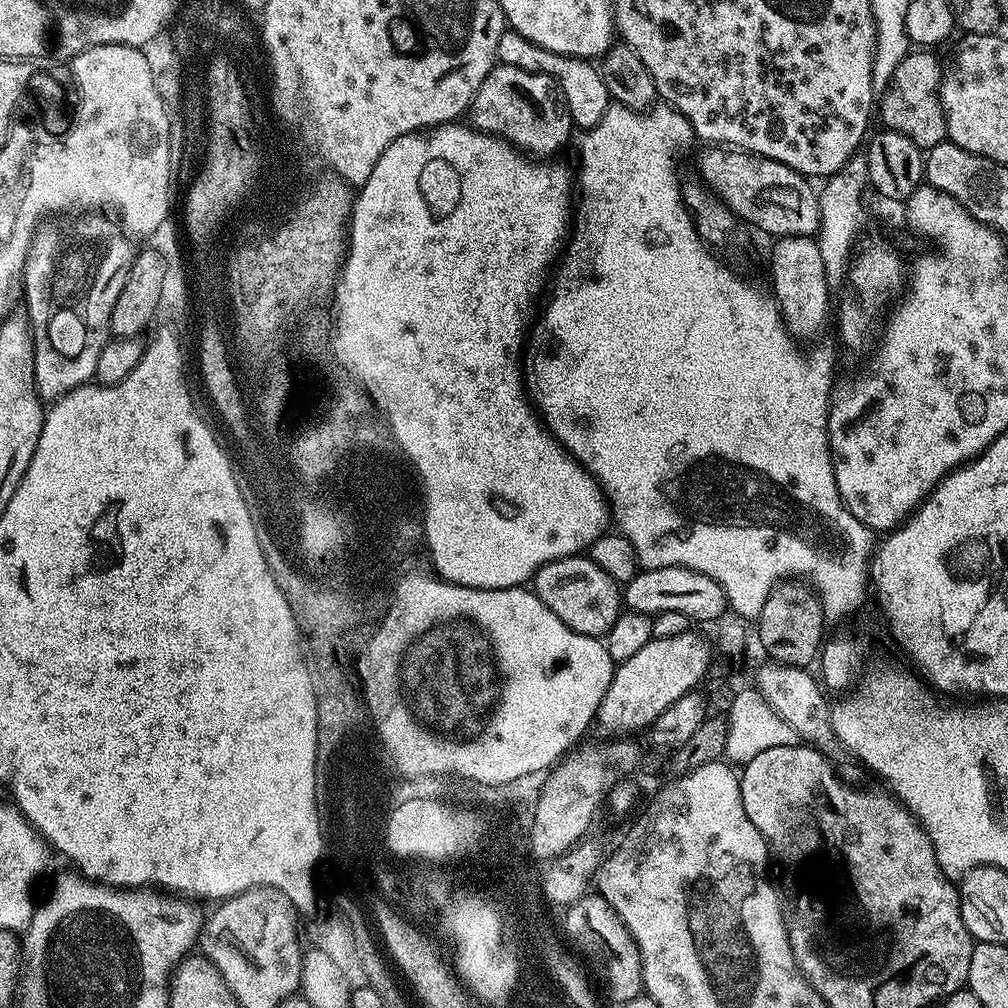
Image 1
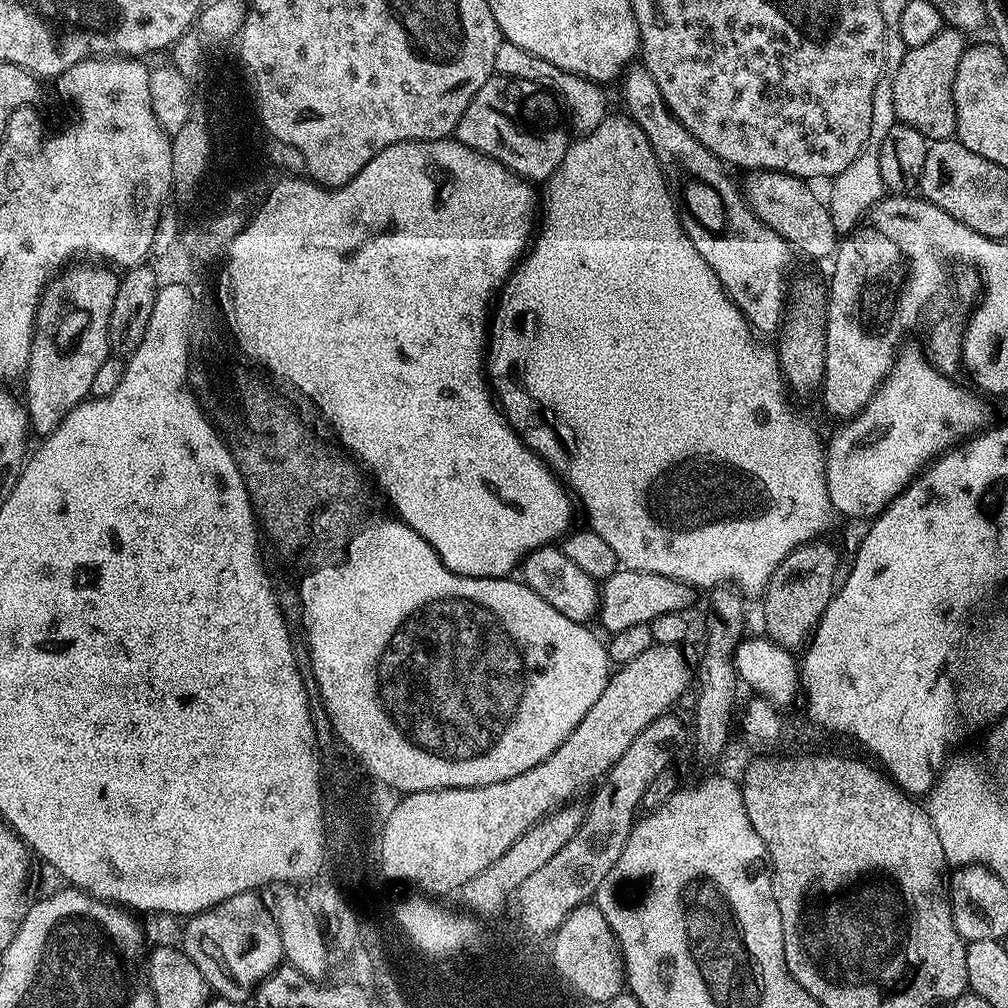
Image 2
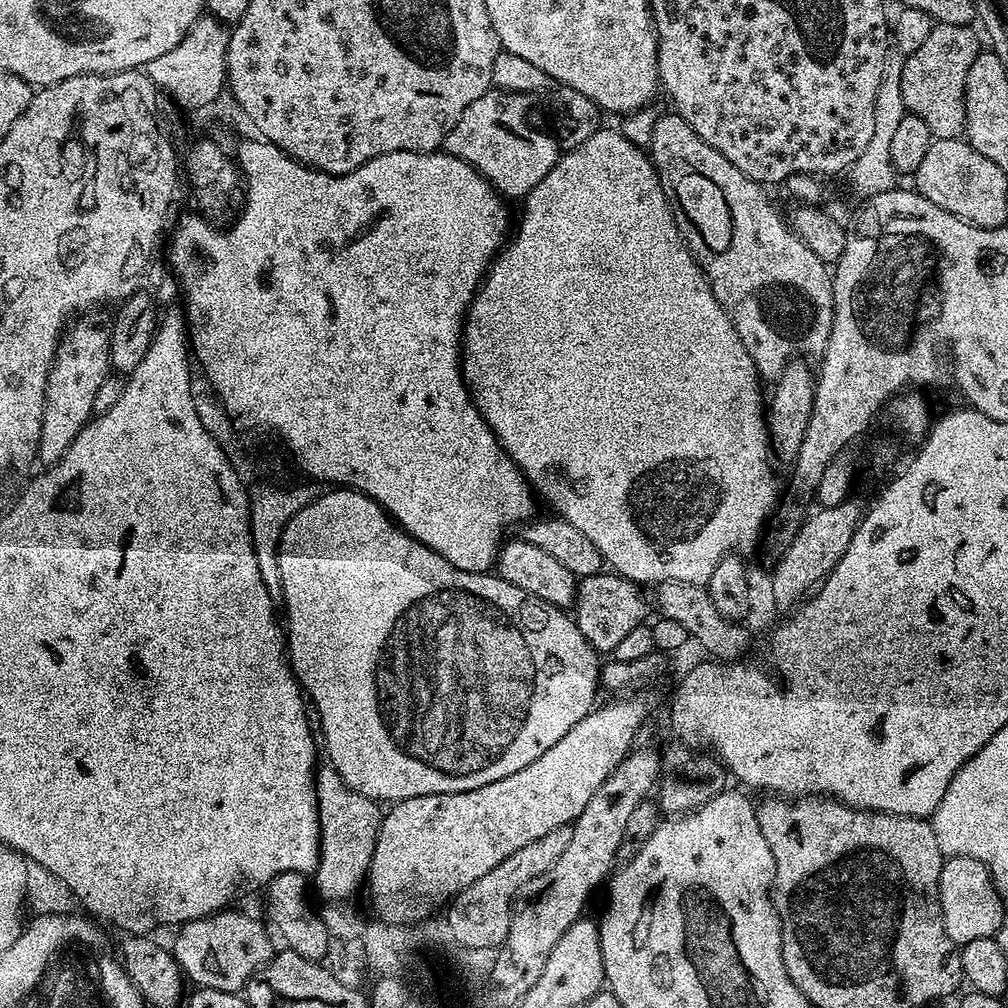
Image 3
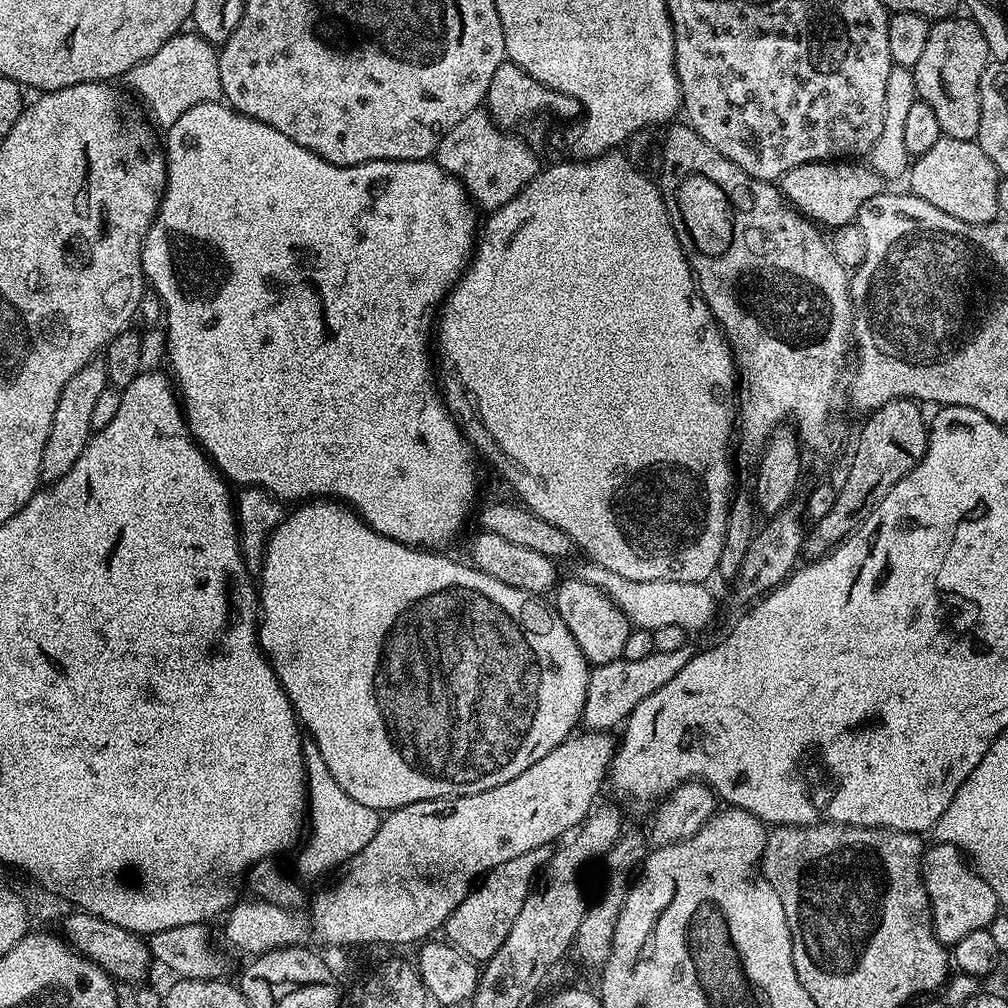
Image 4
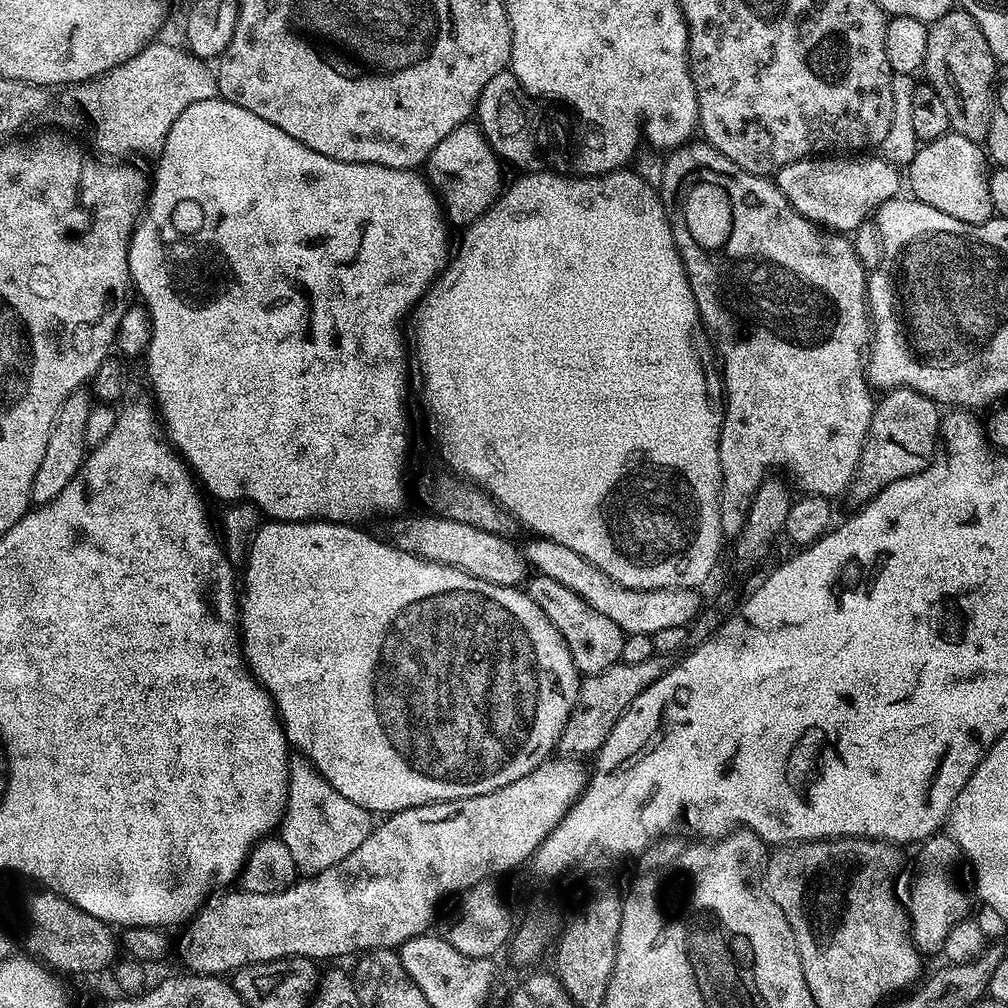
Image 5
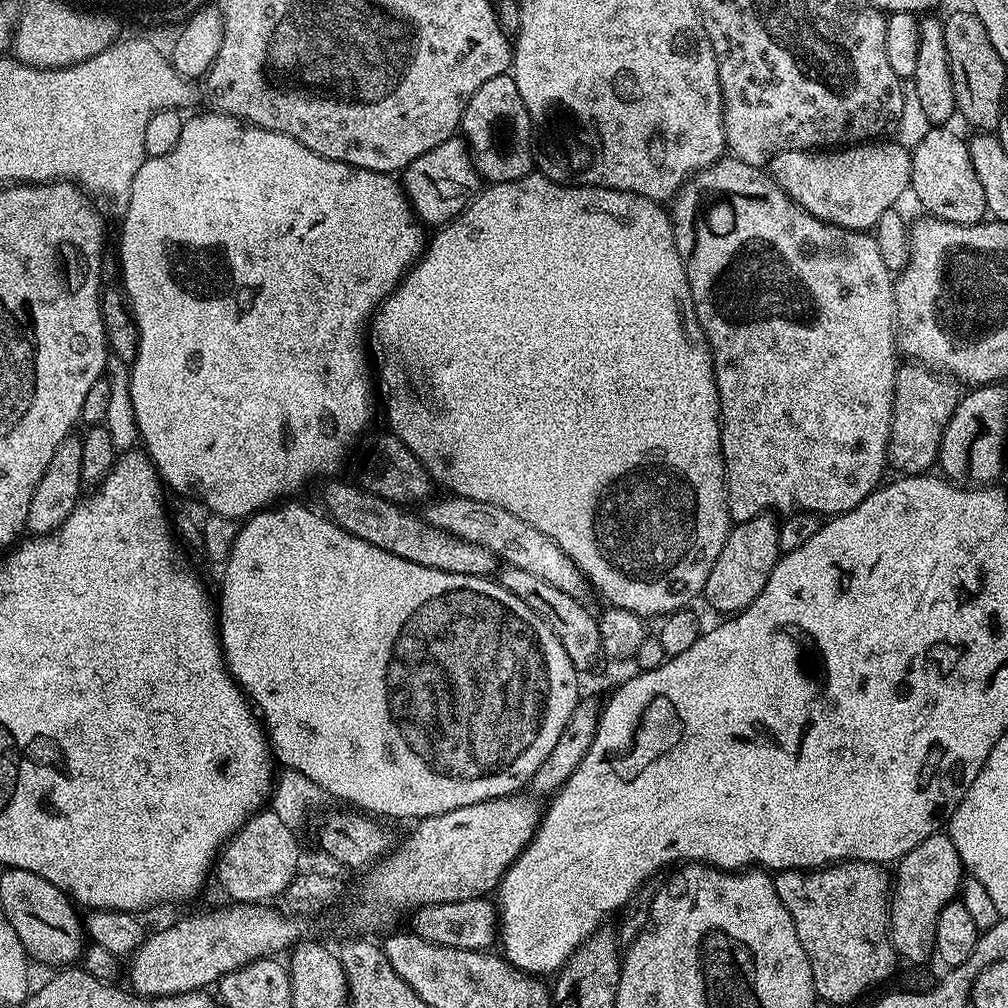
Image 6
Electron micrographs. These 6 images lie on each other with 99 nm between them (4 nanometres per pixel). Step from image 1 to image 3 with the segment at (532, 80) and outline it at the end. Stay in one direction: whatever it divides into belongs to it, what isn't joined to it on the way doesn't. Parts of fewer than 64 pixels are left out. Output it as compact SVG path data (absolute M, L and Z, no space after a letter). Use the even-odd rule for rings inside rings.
M490 90L482 94L482 98L462 110L462 118L458 118L454 130L446 134L443 151L474 165L501 197L527 196L546 174L550 174L562 155L562 148L556 145L548 129L548 112L540 105L540 100L539 95L531 92Z

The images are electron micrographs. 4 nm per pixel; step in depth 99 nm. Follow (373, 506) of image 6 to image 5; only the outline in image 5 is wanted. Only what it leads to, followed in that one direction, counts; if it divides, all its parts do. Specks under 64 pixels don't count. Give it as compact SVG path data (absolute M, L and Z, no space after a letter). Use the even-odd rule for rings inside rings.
M420 514L424 516L396 516L388 524L386 539L389 544L406 554L414 554L418 558L433 564L445 564L451 568L462 570L474 578L482 578L486 582L494 582L498 586L515 588L525 583L530 572L530 565L524 559L523 551L517 544L511 544L500 532L487 532L478 526L470 526L466 522L454 522L435 514Z

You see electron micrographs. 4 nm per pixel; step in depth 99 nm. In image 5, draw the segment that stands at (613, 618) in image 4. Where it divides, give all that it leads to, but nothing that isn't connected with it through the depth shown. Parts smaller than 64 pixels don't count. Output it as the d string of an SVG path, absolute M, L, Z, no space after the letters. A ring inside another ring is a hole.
M529 575L526 580L526 591L528 597L540 607L542 614L550 618L550 622L566 642L576 671L581 677L602 674L602 670L610 670L610 666L621 663L620 655L626 633L614 622L610 622L606 614L598 614L598 610L594 610L590 602L578 598L574 590L569 590L562 586L562 582L549 576Z

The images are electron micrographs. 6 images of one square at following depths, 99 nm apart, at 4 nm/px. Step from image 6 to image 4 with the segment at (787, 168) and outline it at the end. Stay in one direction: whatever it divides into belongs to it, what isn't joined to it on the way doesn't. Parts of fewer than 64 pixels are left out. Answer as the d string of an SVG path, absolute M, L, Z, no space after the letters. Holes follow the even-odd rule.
M821 162L818 164L803 164L794 166L785 176L781 176L778 187L785 200L800 213L807 216L809 220L817 225L825 226L829 224L832 230L838 229L845 224L855 221L858 210L870 198L874 198L882 190L882 181L877 172L872 171L871 167L860 165L860 162Z

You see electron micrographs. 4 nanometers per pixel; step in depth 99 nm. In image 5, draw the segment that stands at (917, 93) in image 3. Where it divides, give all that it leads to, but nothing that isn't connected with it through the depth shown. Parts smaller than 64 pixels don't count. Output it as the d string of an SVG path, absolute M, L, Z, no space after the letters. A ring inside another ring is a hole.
M953 10L942 14L942 18L935 20L928 29L928 45L926 46L926 54L928 57L924 59L923 71L928 72L926 76L927 83L932 85L934 90L938 90L938 98L942 98L942 102L946 102L946 114L948 115L948 123L950 125L951 131L962 134L966 138L975 140L977 142L987 141L988 131L992 125L992 102L994 99L994 85L998 79L998 61L996 55L992 53L992 40L990 39L989 33L988 36L986 33L980 29L980 24L975 15L971 11L963 10L964 12L959 12L959 10Z

